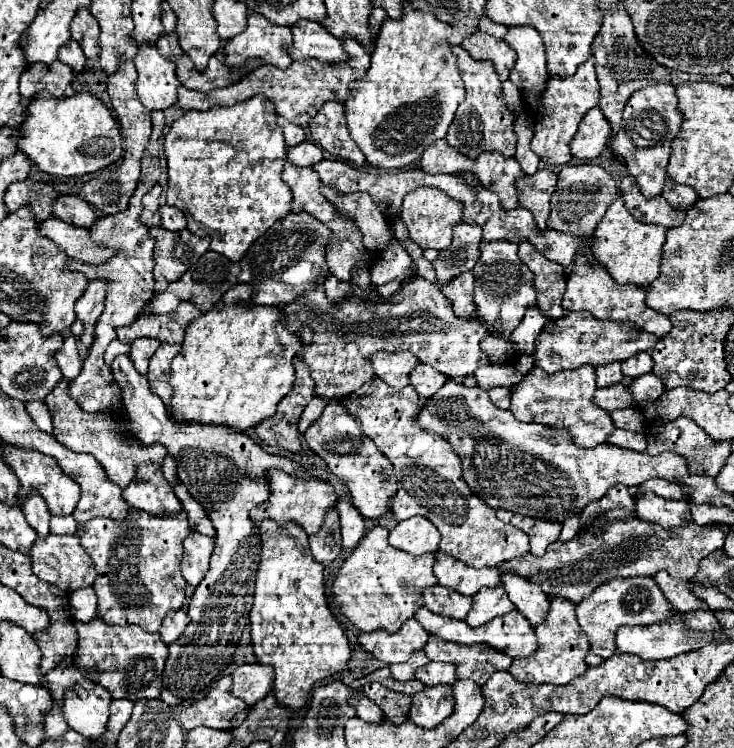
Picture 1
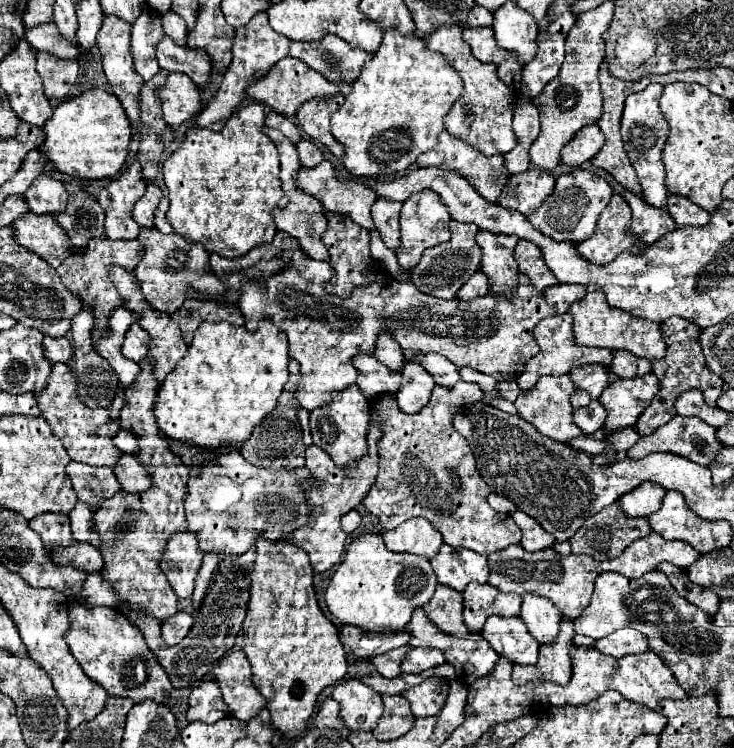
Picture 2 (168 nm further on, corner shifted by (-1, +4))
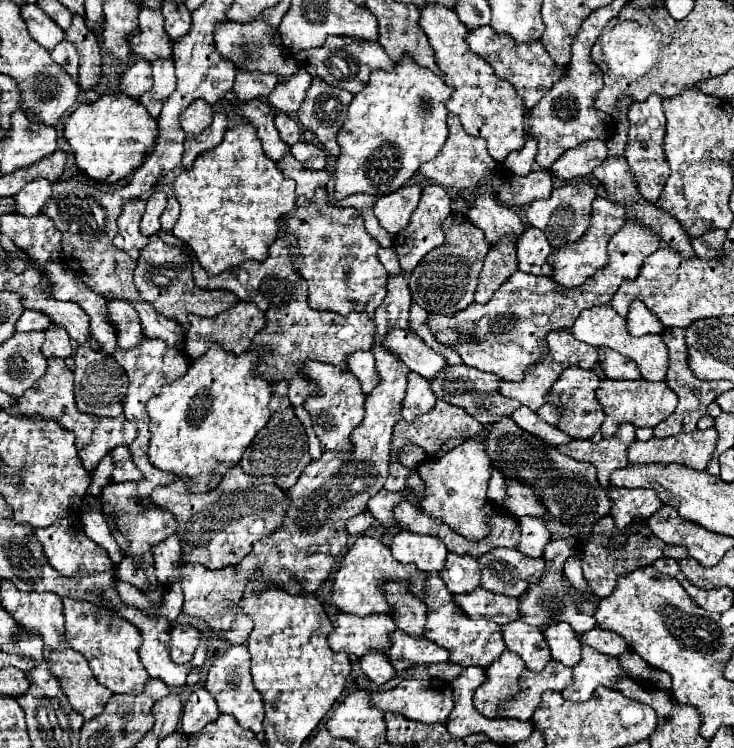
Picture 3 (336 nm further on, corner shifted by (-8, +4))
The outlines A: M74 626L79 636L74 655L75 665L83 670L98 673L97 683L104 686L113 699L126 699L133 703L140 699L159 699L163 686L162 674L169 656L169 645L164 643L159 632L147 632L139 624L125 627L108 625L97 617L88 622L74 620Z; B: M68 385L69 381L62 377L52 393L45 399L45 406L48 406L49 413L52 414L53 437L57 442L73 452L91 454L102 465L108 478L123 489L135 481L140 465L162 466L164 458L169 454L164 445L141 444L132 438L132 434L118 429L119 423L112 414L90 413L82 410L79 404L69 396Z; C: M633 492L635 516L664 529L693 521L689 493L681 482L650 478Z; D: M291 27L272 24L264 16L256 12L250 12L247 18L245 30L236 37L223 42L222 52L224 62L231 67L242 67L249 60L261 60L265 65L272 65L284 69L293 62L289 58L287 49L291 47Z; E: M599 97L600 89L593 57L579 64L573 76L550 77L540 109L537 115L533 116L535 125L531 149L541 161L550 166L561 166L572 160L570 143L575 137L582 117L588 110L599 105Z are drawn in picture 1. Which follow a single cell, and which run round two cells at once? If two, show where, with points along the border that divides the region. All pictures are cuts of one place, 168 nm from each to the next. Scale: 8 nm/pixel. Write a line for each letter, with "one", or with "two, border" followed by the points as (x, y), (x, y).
A: one
B: one
C: two, border (637, 491), (647, 490), (666, 499), (688, 499)
D: one
E: one

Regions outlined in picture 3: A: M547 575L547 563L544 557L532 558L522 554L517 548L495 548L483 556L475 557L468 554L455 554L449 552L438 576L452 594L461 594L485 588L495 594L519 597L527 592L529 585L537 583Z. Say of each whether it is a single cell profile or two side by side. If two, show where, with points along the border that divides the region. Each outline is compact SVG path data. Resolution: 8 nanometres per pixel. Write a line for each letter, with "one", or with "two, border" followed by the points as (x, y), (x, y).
A: two, border (478, 557), (477, 560), (481, 569), (480, 586)

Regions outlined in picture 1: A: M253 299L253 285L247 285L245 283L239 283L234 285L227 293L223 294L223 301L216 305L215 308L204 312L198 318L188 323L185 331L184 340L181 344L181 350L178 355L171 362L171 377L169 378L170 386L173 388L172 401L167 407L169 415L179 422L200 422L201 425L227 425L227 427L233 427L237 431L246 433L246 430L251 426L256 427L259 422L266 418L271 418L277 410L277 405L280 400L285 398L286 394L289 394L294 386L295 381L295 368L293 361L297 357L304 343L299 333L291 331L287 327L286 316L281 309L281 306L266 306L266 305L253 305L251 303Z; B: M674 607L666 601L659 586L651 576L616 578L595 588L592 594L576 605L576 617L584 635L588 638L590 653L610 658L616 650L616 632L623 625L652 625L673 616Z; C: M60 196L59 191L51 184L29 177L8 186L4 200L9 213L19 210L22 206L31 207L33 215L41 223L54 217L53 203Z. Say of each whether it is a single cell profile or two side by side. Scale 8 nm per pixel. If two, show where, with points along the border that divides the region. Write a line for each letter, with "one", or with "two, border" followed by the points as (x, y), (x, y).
A: one
B: one
C: one

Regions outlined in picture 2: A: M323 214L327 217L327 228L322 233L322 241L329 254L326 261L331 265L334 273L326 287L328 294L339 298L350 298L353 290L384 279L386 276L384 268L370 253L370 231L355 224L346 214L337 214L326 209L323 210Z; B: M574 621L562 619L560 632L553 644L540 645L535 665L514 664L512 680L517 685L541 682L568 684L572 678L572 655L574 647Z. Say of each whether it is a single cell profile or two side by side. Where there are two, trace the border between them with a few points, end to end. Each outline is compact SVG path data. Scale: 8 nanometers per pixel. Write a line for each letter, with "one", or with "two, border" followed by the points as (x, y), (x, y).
A: one
B: one

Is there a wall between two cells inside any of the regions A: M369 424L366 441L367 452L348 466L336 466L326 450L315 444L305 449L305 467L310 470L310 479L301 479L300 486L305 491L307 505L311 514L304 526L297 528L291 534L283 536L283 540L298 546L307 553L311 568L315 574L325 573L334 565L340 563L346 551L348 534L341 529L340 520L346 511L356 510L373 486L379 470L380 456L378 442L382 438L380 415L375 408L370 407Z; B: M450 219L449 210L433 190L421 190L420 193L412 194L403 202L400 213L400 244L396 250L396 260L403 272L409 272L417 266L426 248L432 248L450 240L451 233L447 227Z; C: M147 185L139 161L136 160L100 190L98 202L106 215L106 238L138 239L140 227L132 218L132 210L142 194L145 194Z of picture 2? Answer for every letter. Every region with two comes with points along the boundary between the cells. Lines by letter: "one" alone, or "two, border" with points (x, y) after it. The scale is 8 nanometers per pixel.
A: one
B: one
C: one

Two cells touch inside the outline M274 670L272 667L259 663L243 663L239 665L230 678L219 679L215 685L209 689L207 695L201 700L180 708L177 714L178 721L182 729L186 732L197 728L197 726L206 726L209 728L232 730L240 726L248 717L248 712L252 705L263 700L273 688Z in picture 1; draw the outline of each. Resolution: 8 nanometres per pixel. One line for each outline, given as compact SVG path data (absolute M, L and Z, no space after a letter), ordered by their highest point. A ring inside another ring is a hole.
M243 663L230 677L233 679L232 693L244 700L248 707L263 700L273 688L274 670L272 667L259 663Z
M231 678L219 679L217 683L209 689L209 692L204 698L189 706L180 708L179 712L182 712L182 714L179 716L178 713L177 718L182 729L187 732L201 725L229 731L240 726L240 723L244 722L245 718L248 717L250 707L248 707L248 704L246 704L244 700L234 696L234 693L232 693L232 683L233 679Z

